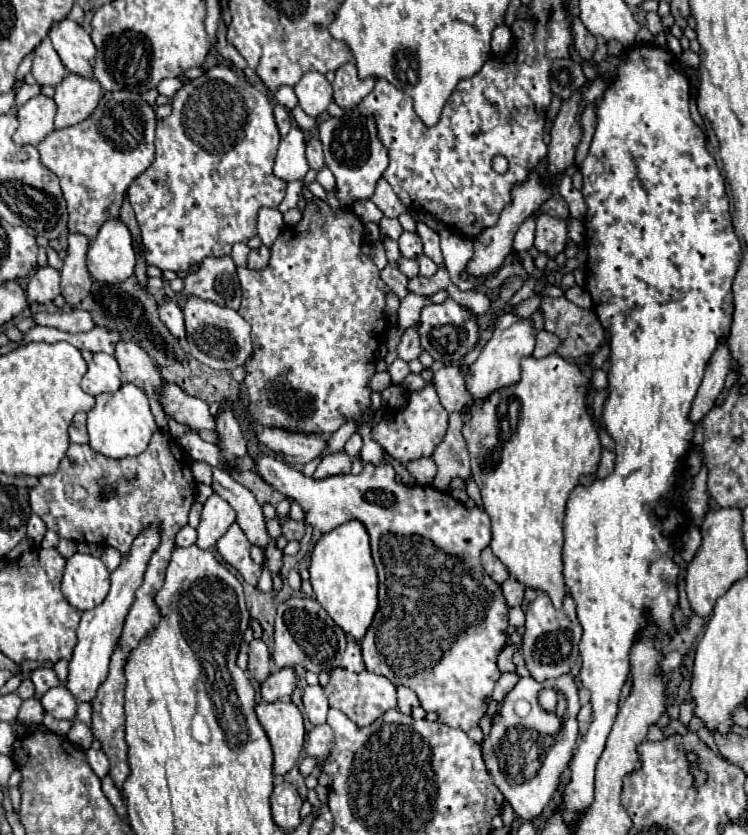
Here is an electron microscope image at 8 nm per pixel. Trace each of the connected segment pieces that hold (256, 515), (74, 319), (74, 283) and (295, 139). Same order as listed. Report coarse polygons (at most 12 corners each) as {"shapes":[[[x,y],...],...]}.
{"shapes":[[[222,468],[212,488],[236,510],[248,540],[266,550],[274,590],[282,588],[282,550],[266,532],[254,494]],[[80,308],[54,314],[36,312],[38,326],[54,326],[64,332],[88,332],[92,314]],[[68,232],[62,296],[76,306],[94,280],[86,266],[90,240]],[[298,126],[280,140],[274,176],[302,180],[310,170],[306,134]]]}

